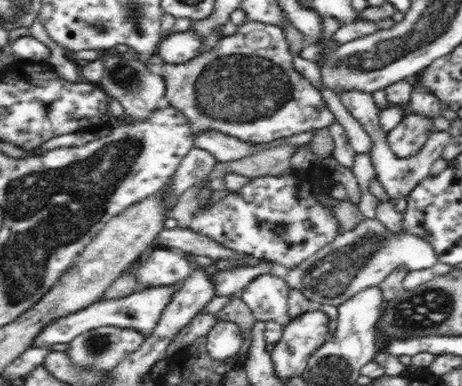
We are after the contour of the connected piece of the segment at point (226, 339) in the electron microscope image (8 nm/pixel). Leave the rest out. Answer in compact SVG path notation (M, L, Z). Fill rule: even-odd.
M218 321L206 337L206 349L212 359L226 360L240 354L243 339L236 323Z

